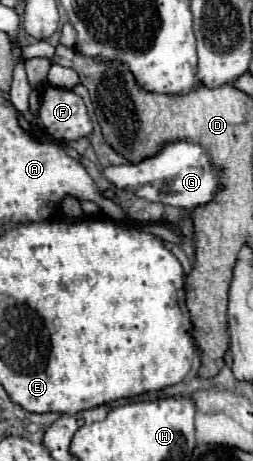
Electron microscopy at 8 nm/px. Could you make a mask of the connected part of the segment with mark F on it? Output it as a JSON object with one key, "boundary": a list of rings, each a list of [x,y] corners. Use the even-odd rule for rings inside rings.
{"boundary":[[[43,84],[39,88],[39,122],[49,136],[61,142],[75,142],[93,132],[93,122],[79,94],[59,86]]]}

